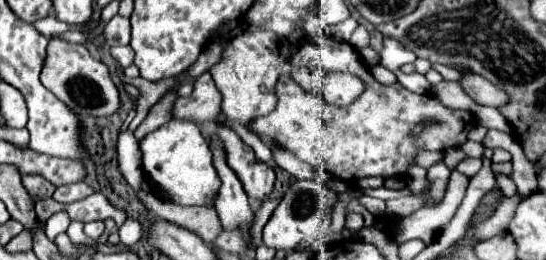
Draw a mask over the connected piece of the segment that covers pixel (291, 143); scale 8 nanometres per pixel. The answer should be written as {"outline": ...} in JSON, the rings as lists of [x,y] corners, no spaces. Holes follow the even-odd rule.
{"outline":[[[312,39],[316,43],[302,43],[298,49],[298,67],[314,67],[320,69],[324,73],[338,73],[338,71],[348,71],[348,69],[362,69],[362,81],[366,83],[364,93],[350,105],[346,107],[336,107],[330,105],[328,101],[324,101],[322,95],[314,95],[308,93],[306,89],[302,89],[290,75],[282,75],[276,87],[276,95],[278,95],[278,105],[272,113],[268,113],[266,117],[260,117],[256,121],[252,121],[252,131],[258,135],[266,135],[268,141],[282,145],[286,149],[290,149],[296,157],[300,159],[310,159],[310,153],[318,157],[318,165],[322,169],[326,169],[328,173],[332,173],[338,179],[344,181],[358,181],[360,177],[370,177],[370,175],[380,175],[380,177],[402,177],[408,169],[408,165],[414,163],[414,155],[418,149],[430,149],[430,151],[446,151],[452,147],[460,147],[466,143],[466,135],[470,131],[470,125],[476,125],[476,119],[472,117],[470,123],[470,111],[458,111],[458,109],[450,109],[446,105],[442,105],[434,95],[416,95],[412,91],[408,91],[406,87],[402,87],[400,83],[394,83],[394,87],[386,87],[380,85],[370,71],[364,67],[358,51],[348,45],[348,43],[340,43],[334,39]],[[412,125],[424,125],[424,131],[418,137],[410,135]]]}

